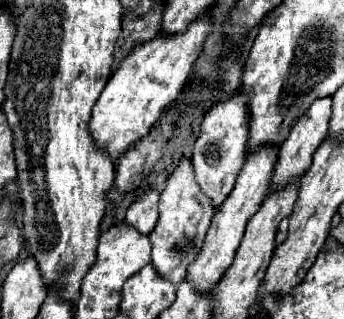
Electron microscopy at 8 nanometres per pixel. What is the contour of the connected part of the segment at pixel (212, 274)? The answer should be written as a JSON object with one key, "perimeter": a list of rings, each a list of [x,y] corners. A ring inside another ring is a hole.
{"perimeter":[[[267,146],[267,148],[261,148],[257,154],[247,154],[245,166],[237,176],[237,184],[235,184],[233,192],[223,202],[219,212],[215,212],[211,226],[209,226],[209,232],[205,236],[203,248],[201,248],[197,260],[191,262],[189,268],[187,268],[187,280],[191,280],[195,284],[197,292],[209,292],[221,280],[225,270],[231,266],[235,250],[239,248],[239,242],[243,238],[247,220],[253,216],[253,212],[261,206],[263,198],[267,196],[275,162],[277,162],[277,148]]]}

